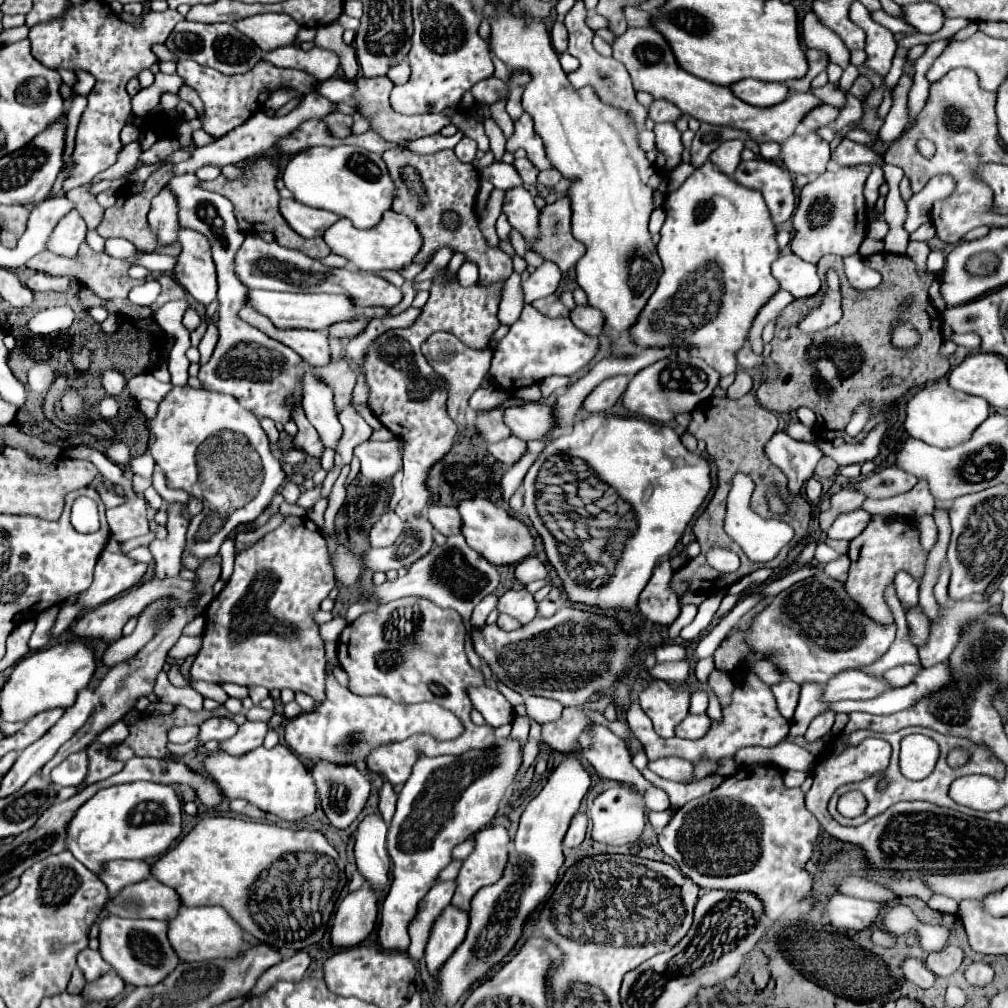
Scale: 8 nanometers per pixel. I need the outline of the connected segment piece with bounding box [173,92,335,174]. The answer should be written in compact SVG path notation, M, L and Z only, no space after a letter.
M311 92L307 96L303 96L301 100L301 106L291 110L289 114L285 116L267 116L265 112L257 112L253 114L253 118L249 118L249 122L243 122L241 126L237 126L237 130L231 130L229 134L225 134L223 138L219 138L217 142L209 144L209 146L203 146L203 148L197 148L193 152L193 156L185 162L179 162L175 164L175 174L187 174L187 172L197 172L201 166L205 164L213 164L213 166L227 166L227 164L241 164L241 162L247 162L247 160L255 160L255 158L261 158L261 156L269 156L271 154L271 148L275 148L277 140L285 138L287 134L295 132L305 120L311 120L311 118L323 118L323 114L327 112L333 112L335 106L333 102L329 102L327 98L319 96L317 92Z

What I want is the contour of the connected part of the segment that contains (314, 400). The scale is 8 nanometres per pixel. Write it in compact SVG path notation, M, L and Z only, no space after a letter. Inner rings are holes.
M313 374L305 376L303 408L305 408L305 416L319 432L321 442L331 450L337 450L337 444L343 434L343 426L337 418L337 412L333 410L333 390L323 386L323 382L317 382Z

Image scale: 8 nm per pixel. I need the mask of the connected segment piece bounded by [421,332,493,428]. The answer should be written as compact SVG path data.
M437 332L433 336L429 336L423 346L421 346L421 352L423 356L427 358L427 362L433 366L435 374L447 384L447 410L449 410L449 416L459 424L459 428L467 428L467 422L465 422L465 408L469 406L469 398L471 394L481 386L487 370L489 370L489 362L491 362L491 346L483 348L483 350L475 350L475 348L469 348L465 346L463 342L459 342L453 334L447 334L447 332Z

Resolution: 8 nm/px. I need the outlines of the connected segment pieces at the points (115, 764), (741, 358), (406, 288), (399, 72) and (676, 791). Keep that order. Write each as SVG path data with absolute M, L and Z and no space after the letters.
M91 744L89 746L89 774L85 778L85 782L81 784L81 788L97 782L97 780L105 780L113 774L117 774L123 768L123 762L113 760L109 756L109 750L103 744Z
M745 344L741 352L737 352L737 362L739 362L739 366L743 366L743 368L747 368L747 370L751 370L751 368L763 368L763 366L765 366L765 364L763 364L763 362L765 362L763 356L753 354L749 344Z
M405 282L403 286L401 286L401 292L403 292L403 302L401 302L401 306L395 306L395 308L391 308L389 312L391 314L401 314L401 312L405 312L409 306L411 306L411 302L413 302L413 298L415 298L415 290L413 290L413 286L411 286L413 282Z
M399 62L399 66L391 66L391 70L387 72L387 76L395 84L405 84L409 80L409 64L407 62Z
M643 770L643 774L645 774L645 778L651 784L655 784L655 786L659 786L659 788L663 788L667 792L673 810L683 808L683 804L687 804L689 800L695 800L699 796L709 794L711 790L715 790L717 786L721 786L723 780L725 780L723 776L707 776L707 778L699 780L699 782L693 782L693 784L679 784L679 782L671 782L671 780L659 778L651 770Z

